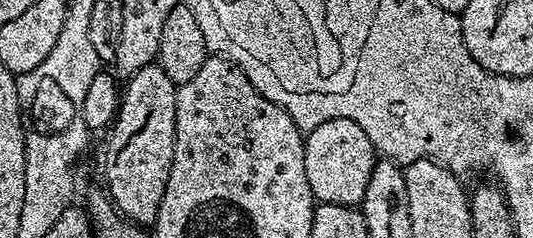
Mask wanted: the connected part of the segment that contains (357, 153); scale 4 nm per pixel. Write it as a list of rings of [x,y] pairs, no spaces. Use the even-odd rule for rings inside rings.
[[[327,119],[327,123],[308,130],[304,138],[307,183],[311,183],[314,198],[323,205],[360,206],[367,191],[367,179],[371,179],[371,171],[379,159],[367,131],[359,123],[351,123],[351,119]]]

